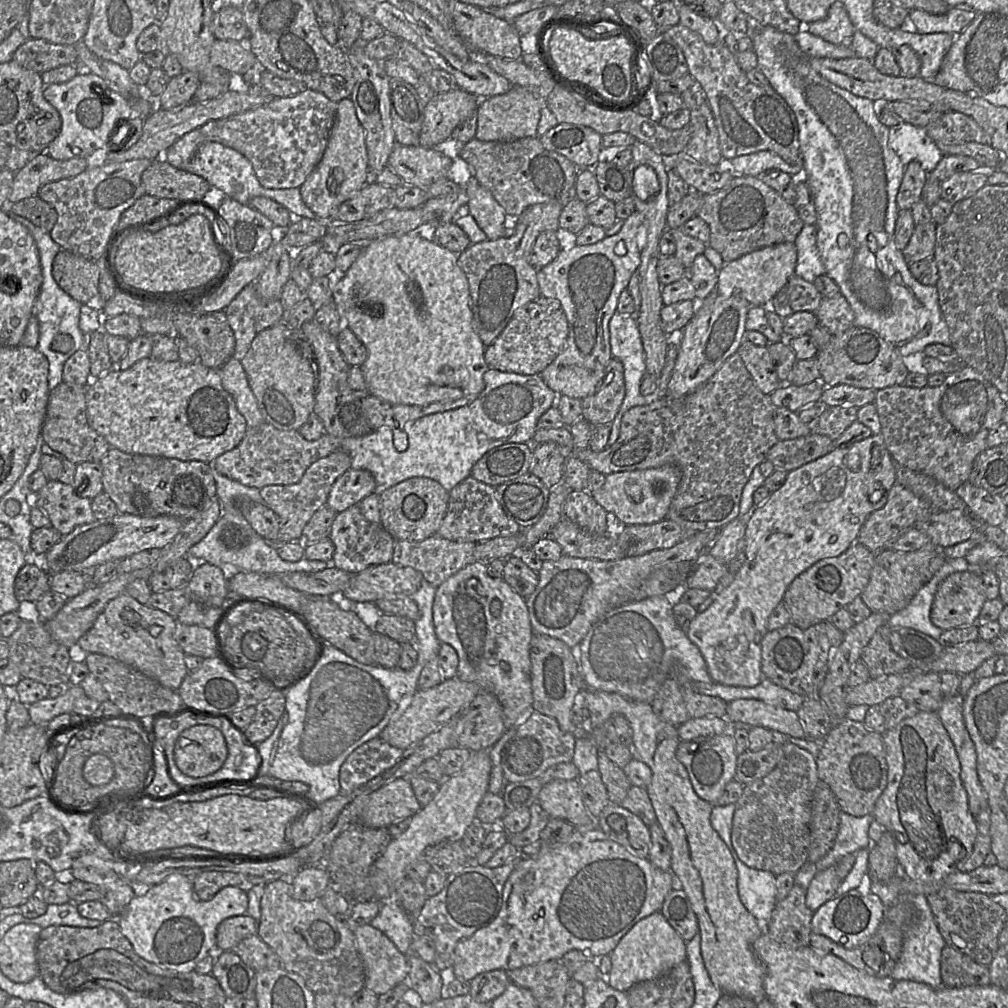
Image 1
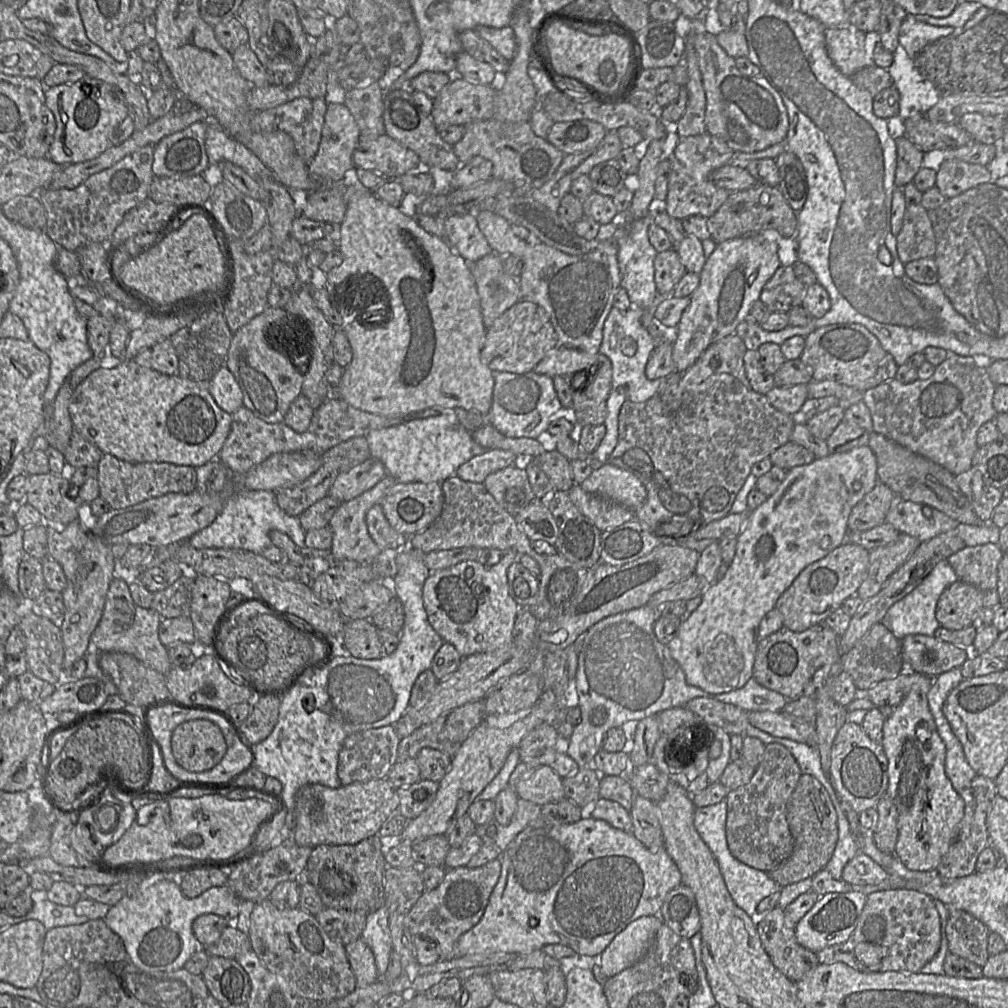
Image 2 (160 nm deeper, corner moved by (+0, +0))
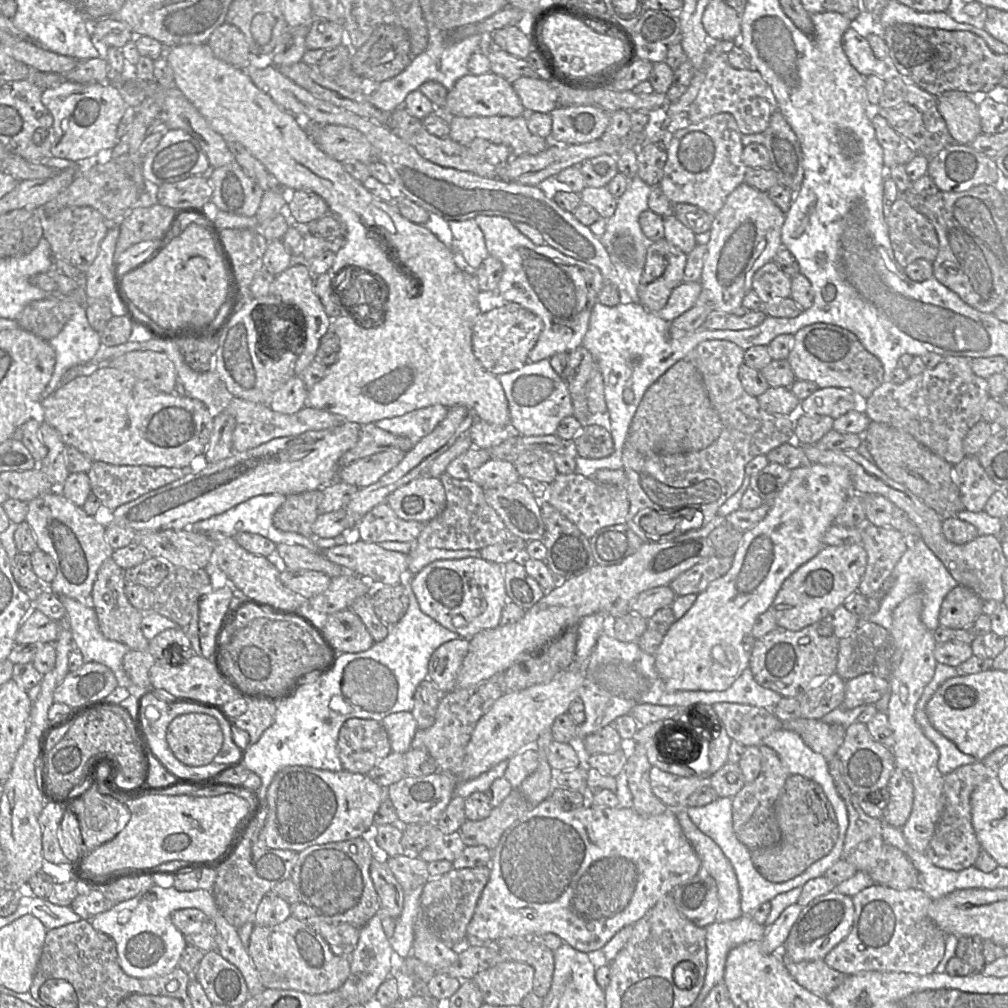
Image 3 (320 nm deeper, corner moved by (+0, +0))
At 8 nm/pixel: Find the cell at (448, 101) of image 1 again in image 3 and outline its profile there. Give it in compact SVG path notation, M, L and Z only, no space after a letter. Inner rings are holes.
M493 72L478 76L467 74L460 78L454 87L448 91L444 108L437 110L452 116L463 117L519 117L528 114L513 89L511 81Z

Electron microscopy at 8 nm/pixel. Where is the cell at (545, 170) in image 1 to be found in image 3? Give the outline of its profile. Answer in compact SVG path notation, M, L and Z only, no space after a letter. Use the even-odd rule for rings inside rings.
M527 116L519 117L453 117L449 137L468 146L475 139L485 139L509 147L512 154L537 155L549 147L549 138L533 135L527 126Z

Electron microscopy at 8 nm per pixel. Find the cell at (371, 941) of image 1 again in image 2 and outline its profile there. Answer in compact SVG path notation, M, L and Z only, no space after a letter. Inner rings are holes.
M360 938L345 946L357 987L368 986L379 979L375 958L370 947Z

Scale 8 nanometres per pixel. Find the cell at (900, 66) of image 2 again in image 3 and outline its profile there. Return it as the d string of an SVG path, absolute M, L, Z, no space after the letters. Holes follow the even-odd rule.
M851 27L845 31L842 45L850 64L863 77L873 75L885 82L893 78L904 79L889 55L884 60L877 59L868 41Z

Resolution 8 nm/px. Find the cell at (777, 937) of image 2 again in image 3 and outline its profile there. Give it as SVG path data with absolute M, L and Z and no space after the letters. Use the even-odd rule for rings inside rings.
M782 954L784 965L795 981L816 994L826 998L833 990L840 986L846 975L829 967L824 960L793 962Z

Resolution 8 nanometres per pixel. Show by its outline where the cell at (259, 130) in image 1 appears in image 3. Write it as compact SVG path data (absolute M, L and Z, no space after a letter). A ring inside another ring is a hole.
M166 129L157 147L142 159L142 173L147 183L159 187L193 176L202 176L209 168L207 156L198 141L181 129Z

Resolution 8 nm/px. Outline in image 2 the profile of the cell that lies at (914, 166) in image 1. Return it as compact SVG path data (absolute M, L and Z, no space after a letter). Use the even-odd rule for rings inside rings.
M906 136L895 139L897 147L897 165L895 172L895 187L903 188L913 182L914 176L922 167L924 153Z

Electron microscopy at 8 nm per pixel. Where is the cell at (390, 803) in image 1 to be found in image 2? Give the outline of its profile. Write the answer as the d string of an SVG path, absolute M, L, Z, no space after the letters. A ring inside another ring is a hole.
M373 779L330 788L312 783L295 794L294 829L291 841L300 846L352 845L378 835L382 825L398 811L397 788L384 779Z

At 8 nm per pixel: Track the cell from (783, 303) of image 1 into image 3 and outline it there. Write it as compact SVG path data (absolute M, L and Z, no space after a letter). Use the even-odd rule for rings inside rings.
M770 261L753 275L752 289L763 304L787 298L791 296L791 278Z

